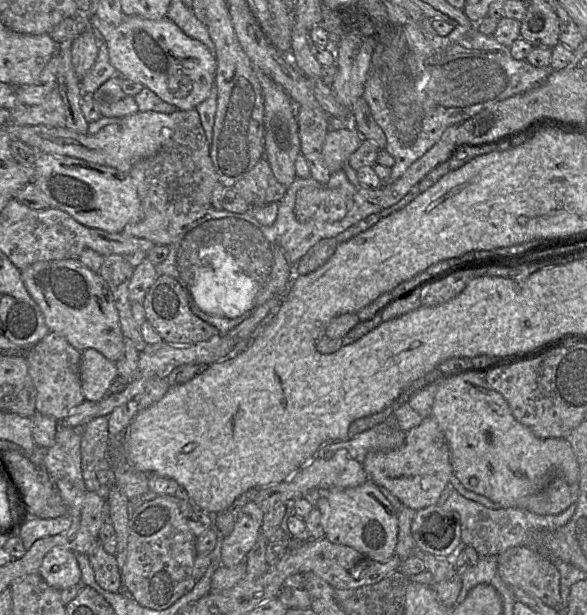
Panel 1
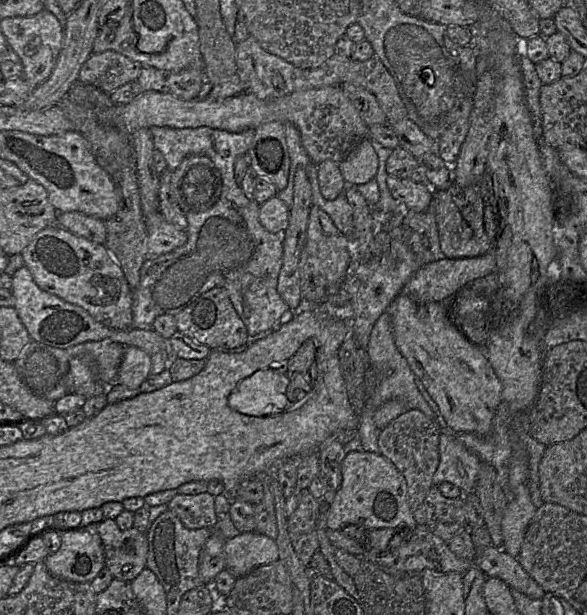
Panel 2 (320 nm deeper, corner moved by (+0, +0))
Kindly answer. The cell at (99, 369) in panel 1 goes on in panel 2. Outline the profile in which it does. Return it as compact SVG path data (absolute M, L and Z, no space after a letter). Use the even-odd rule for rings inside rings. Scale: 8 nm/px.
M125 346L118 372L118 383L136 389L151 375L151 368L150 354L136 346Z

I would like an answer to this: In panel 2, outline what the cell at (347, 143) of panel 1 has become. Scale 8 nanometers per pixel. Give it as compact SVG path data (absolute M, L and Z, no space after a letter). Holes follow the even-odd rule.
M364 138L338 165L347 183L361 185L375 178L379 158L369 138Z

